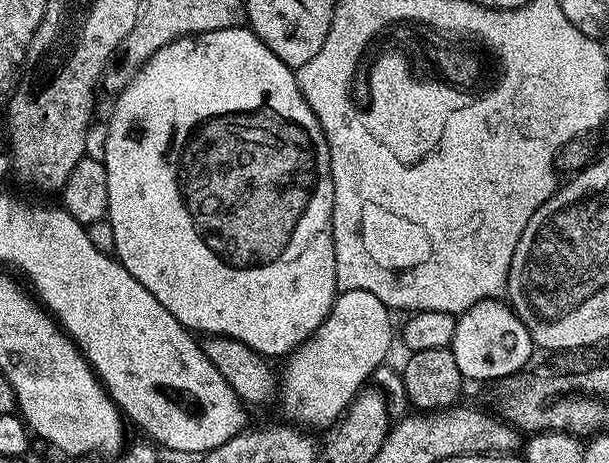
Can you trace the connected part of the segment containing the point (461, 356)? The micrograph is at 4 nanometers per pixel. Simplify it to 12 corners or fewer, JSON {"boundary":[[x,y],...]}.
{"boundary":[[504,300],[457,317],[452,351],[465,379],[520,374],[535,346]]}

